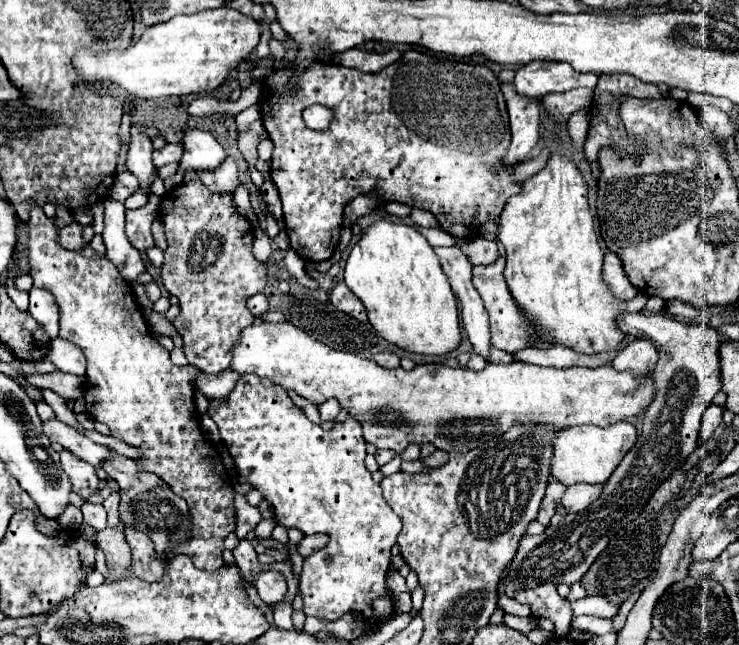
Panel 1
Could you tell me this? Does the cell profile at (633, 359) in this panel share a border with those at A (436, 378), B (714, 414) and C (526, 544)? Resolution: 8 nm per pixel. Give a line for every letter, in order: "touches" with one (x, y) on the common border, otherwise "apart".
A: touches (627, 370)
B: apart
C: touches (654, 347)

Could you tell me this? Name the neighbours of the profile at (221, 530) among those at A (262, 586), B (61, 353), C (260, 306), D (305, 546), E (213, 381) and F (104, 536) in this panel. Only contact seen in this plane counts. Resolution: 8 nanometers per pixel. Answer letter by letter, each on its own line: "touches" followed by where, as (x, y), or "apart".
A: apart
B: touches (80, 351)
C: apart
D: apart
E: touches (193, 380)
F: touches (128, 545)

